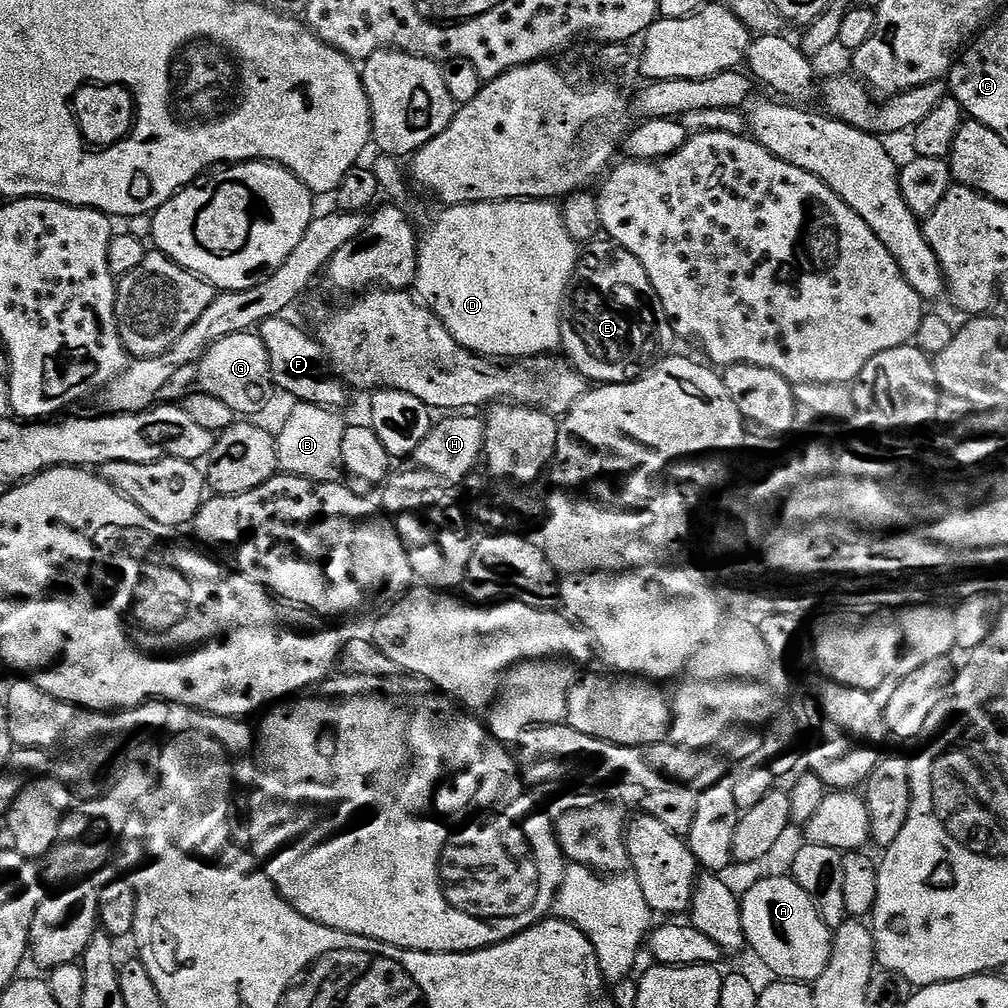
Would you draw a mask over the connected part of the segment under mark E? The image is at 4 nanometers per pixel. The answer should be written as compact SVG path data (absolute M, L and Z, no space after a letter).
M607 238L597 239L589 243L587 248L572 274L570 295L560 322L560 348L585 380L597 385L625 384L628 380L644 375L649 368L656 367L673 351L672 343L678 340L676 329L668 319L654 286L650 286L650 278L642 262L638 262L630 250L621 248Z

